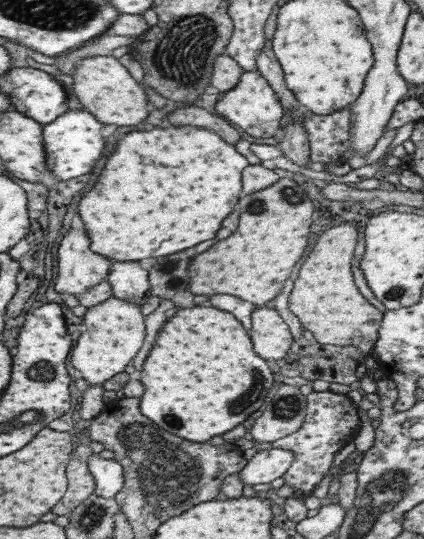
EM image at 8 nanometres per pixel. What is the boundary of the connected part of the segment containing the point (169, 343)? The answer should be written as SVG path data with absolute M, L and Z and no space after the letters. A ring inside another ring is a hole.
M204 306L184 308L166 322L158 344L152 348L140 371L145 387L141 397L141 411L172 434L189 441L207 443L242 424L250 414L254 414L266 403L266 396L273 392L275 382L274 374L266 361L254 350L248 329L240 324L240 320L236 320L234 314ZM222 394L236 396L232 400L226 400Z

